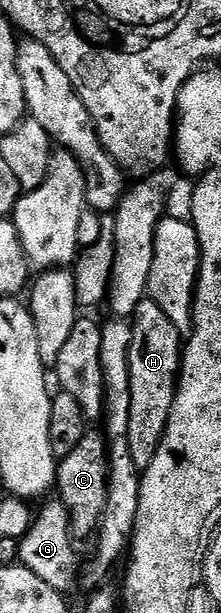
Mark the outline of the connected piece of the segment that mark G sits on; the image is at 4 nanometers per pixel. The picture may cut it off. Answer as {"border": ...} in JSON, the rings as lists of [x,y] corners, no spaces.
{"border":[[[52,497],[44,502],[39,504],[40,511],[38,507],[33,514],[30,529],[26,529],[26,533],[19,540],[18,563],[19,566],[30,569],[34,577],[46,581],[50,589],[54,589],[59,595],[67,596],[68,591],[75,589],[76,583],[78,587],[78,580],[82,575],[82,563],[76,560],[77,544],[72,537],[72,515],[59,497]]]}

